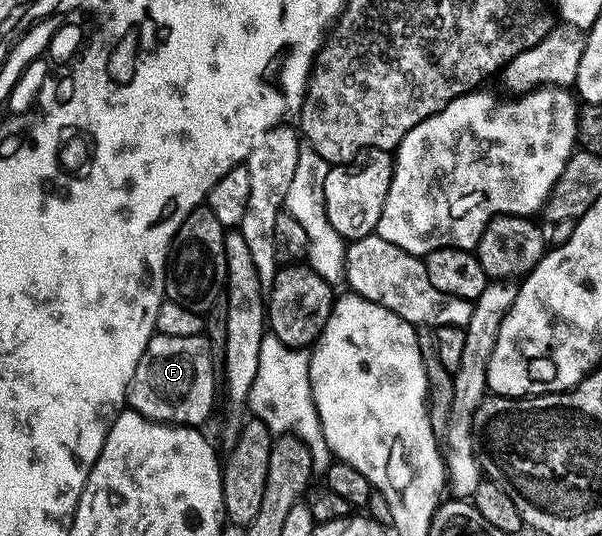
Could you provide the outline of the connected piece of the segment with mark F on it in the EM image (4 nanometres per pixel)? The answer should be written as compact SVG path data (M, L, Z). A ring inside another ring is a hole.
M157 333L147 343L143 355L139 359L139 367L135 367L135 375L129 384L128 408L134 409L148 421L160 421L162 425L204 426L209 412L213 409L213 392L219 389L219 381L213 378L213 357L209 342L204 336L180 337Z

